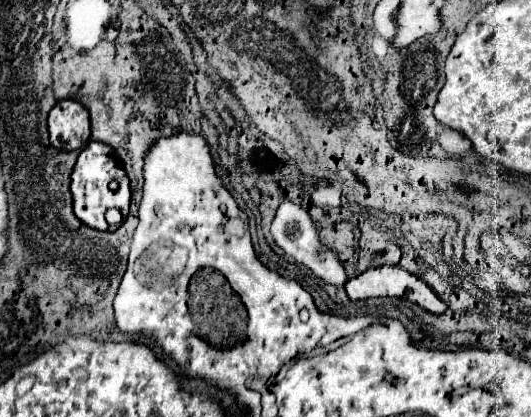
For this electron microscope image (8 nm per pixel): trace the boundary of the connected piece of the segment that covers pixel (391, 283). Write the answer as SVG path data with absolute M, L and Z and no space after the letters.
M379 266L379 268L365 270L363 274L347 280L345 290L351 300L377 298L377 296L409 296L411 302L423 306L425 310L429 310L433 314L443 314L447 310L447 304L435 294L435 290L431 290L431 286L427 286L421 278L415 278L415 274L407 274L407 270L403 270L399 266Z

